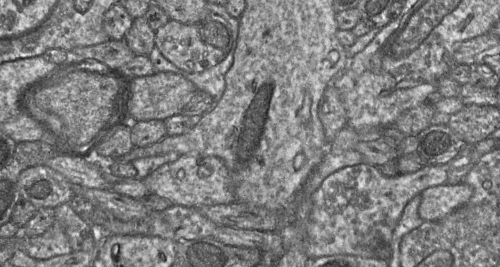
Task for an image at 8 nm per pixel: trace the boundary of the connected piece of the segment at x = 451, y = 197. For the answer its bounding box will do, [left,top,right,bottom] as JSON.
[419,182,473,221]

